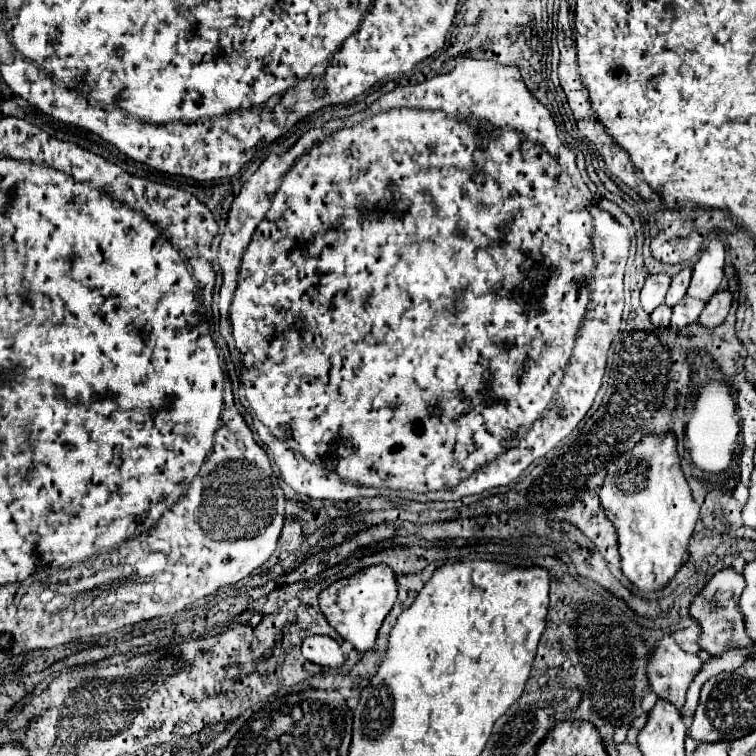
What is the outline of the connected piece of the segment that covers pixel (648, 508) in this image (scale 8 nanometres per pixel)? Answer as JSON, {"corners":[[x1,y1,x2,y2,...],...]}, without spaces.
{"corners":[[672,431,660,435,644,435,636,447,624,451,618,459,606,469,604,483,600,489,600,503,604,507,606,517,614,523,618,533,622,571,624,575,640,589,640,591,656,591,662,589,674,573,682,567,682,555,688,547,690,535,694,531,700,507,692,499,690,485,680,469,680,457,676,451,676,435]]}

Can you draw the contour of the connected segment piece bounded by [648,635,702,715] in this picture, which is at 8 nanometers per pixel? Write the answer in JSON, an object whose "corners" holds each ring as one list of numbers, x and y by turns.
{"corners":[[664,635,648,659,650,691,672,701,684,715,686,691,700,667,702,659,698,659,698,655,682,651,672,635]]}

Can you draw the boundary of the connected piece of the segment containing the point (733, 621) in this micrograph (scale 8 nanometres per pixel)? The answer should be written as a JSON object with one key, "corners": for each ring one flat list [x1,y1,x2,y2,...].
{"corners":[[734,567,718,571,704,587,702,591,692,599,690,603,690,617,696,619,702,633,698,639,698,645,702,651,710,655,720,655,724,651,730,651,732,647,750,647,752,639,748,637,744,629,744,615,740,613,740,595,746,587,744,575,738,573]]}

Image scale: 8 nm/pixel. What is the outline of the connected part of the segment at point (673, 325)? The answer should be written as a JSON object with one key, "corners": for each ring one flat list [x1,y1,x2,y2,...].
{"corners":[[684,295,680,299,680,303,674,305,674,313,672,313,672,319,670,319,670,329,684,329,686,325,694,323,702,309,704,309,704,301,702,299,692,299,690,295]]}

